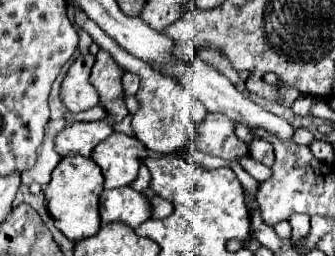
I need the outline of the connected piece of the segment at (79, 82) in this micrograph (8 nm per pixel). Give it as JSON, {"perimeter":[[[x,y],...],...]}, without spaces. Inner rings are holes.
{"perimeter":[[[93,54],[79,56],[79,58],[71,64],[71,68],[69,68],[65,80],[61,82],[59,98],[61,98],[63,106],[65,106],[69,112],[81,112],[81,110],[87,110],[87,108],[99,104],[97,92],[95,92],[95,88],[89,84],[89,74],[91,74],[93,62],[95,62],[95,56],[93,56]]]}

